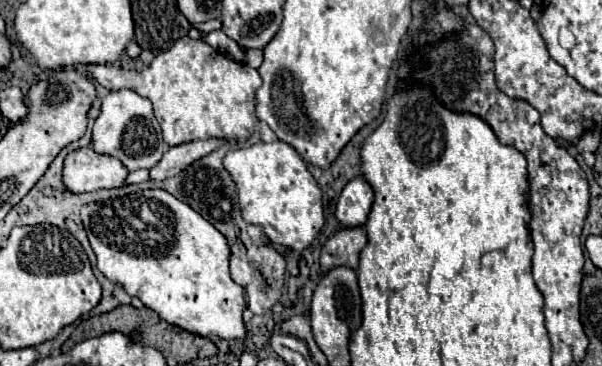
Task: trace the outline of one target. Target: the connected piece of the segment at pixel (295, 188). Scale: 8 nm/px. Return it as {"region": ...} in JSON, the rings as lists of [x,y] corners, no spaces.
{"region":[[[261,141],[249,147],[239,147],[225,155],[223,165],[237,185],[239,207],[247,223],[263,227],[271,243],[281,243],[295,251],[303,251],[311,245],[325,221],[321,189],[307,171],[307,163],[289,143]]]}

